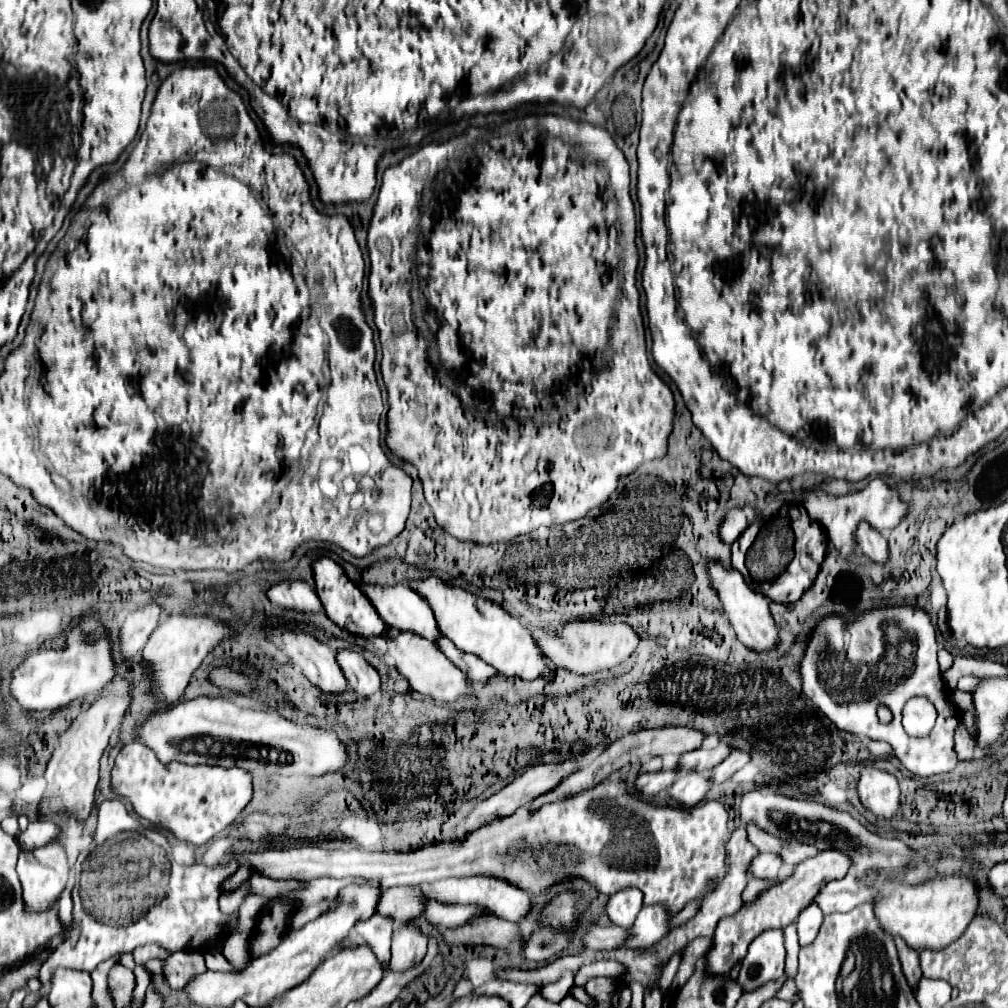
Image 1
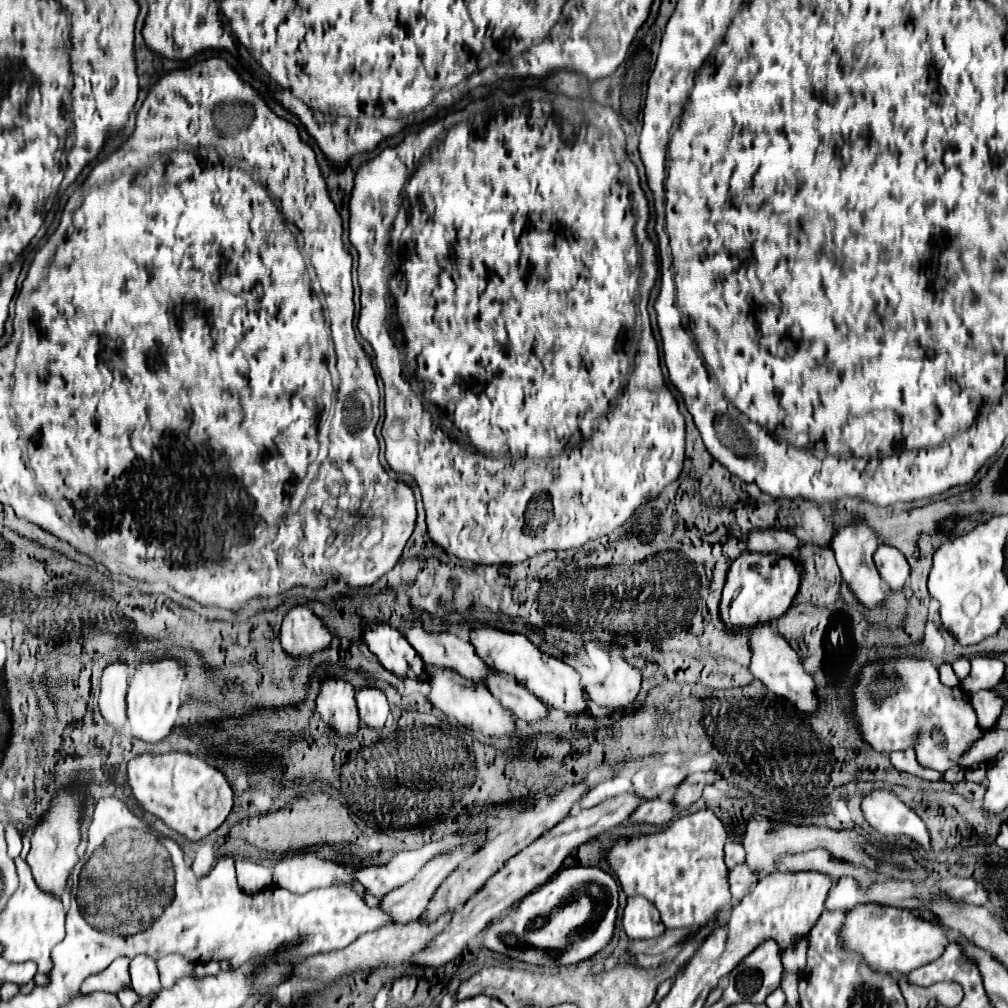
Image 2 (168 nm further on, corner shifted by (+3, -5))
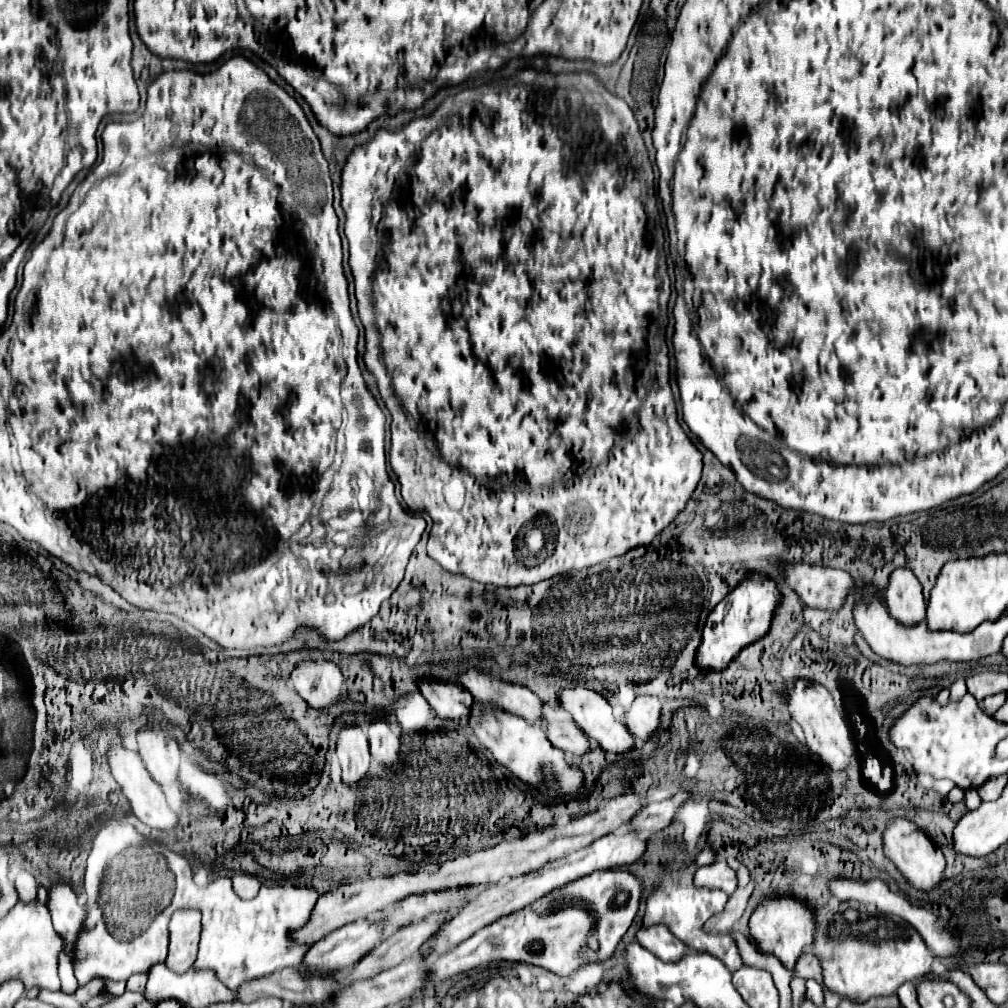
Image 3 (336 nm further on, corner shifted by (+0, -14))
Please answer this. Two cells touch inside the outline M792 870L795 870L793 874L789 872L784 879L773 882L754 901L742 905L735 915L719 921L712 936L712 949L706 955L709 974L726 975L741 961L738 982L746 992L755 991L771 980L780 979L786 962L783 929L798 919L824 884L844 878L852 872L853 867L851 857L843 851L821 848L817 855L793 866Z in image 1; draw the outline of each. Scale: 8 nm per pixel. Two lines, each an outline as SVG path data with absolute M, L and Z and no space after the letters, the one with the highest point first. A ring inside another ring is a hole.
M821 848L817 855L805 859L804 862L793 866L793 874L787 874L784 879L776 880L769 889L764 889L752 902L742 905L735 915L724 917L719 921L717 929L712 936L712 949L706 955L708 973L712 975L726 975L742 958L747 955L749 945L757 936L766 930L785 929L794 923L799 914L814 901L819 889L833 880L844 878L852 872L851 857L838 849Z
M768 929L757 936L741 962L738 982L746 992L780 979L786 962L783 929Z

